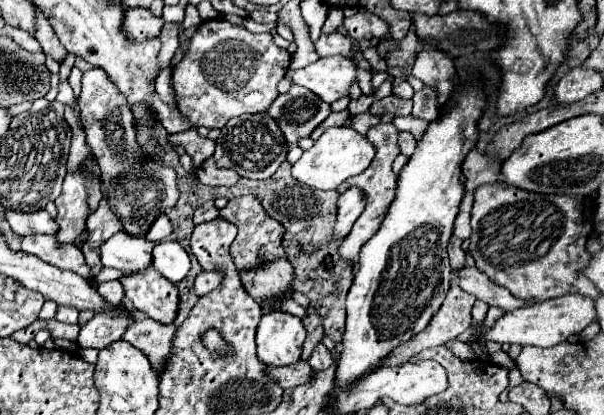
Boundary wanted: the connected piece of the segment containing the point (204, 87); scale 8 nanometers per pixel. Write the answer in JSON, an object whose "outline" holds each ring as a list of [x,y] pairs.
{"outline":[[[209,19],[203,21],[193,39],[189,39],[189,49],[181,63],[173,67],[171,85],[175,89],[175,101],[185,119],[189,119],[191,127],[197,129],[201,125],[213,129],[223,127],[229,119],[239,115],[253,115],[263,113],[279,95],[277,83],[285,77],[289,67],[289,51],[275,45],[271,33],[251,33],[243,25],[233,25],[227,19]]]}

